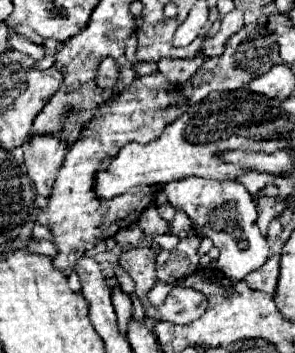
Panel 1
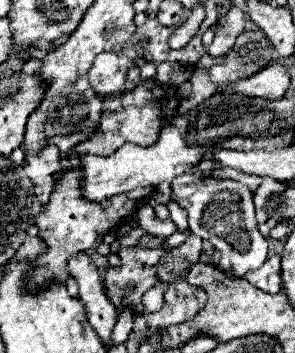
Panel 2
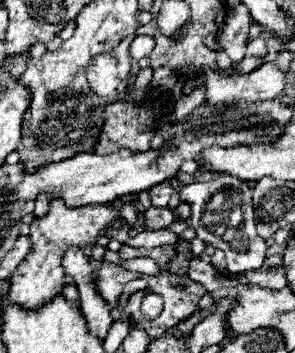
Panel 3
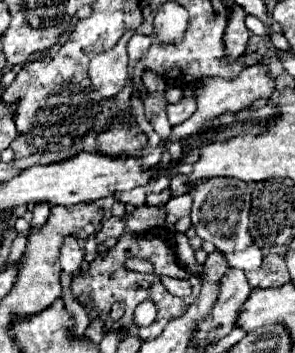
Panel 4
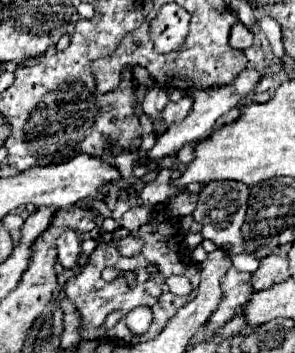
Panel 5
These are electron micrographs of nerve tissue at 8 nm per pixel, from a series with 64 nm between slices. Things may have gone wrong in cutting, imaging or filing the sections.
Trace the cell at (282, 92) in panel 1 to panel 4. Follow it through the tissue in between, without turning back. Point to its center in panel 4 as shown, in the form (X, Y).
(215, 96)

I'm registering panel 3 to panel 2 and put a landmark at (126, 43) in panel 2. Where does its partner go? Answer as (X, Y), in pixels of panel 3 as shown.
(127, 45)

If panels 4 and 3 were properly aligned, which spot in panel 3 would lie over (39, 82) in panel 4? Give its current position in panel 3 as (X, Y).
(38, 82)

